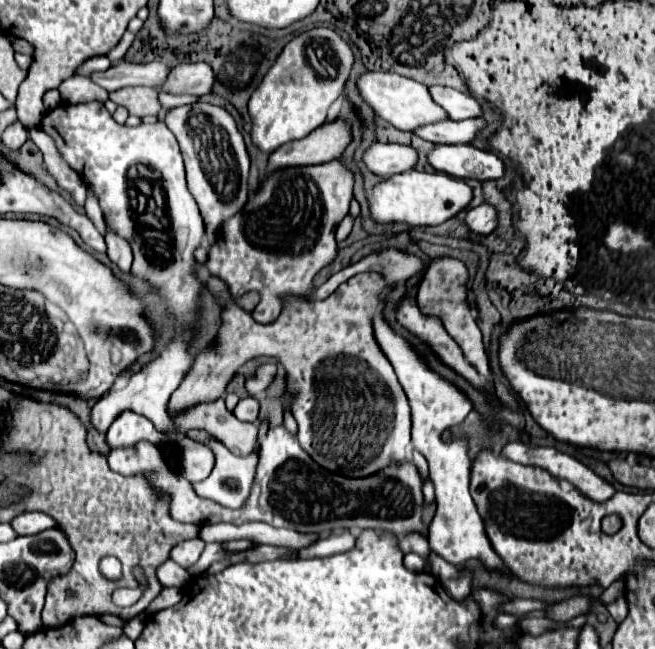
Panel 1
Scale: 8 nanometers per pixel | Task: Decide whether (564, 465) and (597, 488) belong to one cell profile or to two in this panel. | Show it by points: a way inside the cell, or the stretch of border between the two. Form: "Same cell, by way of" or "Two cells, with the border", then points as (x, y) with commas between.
Same cell, by way of (578, 482)

